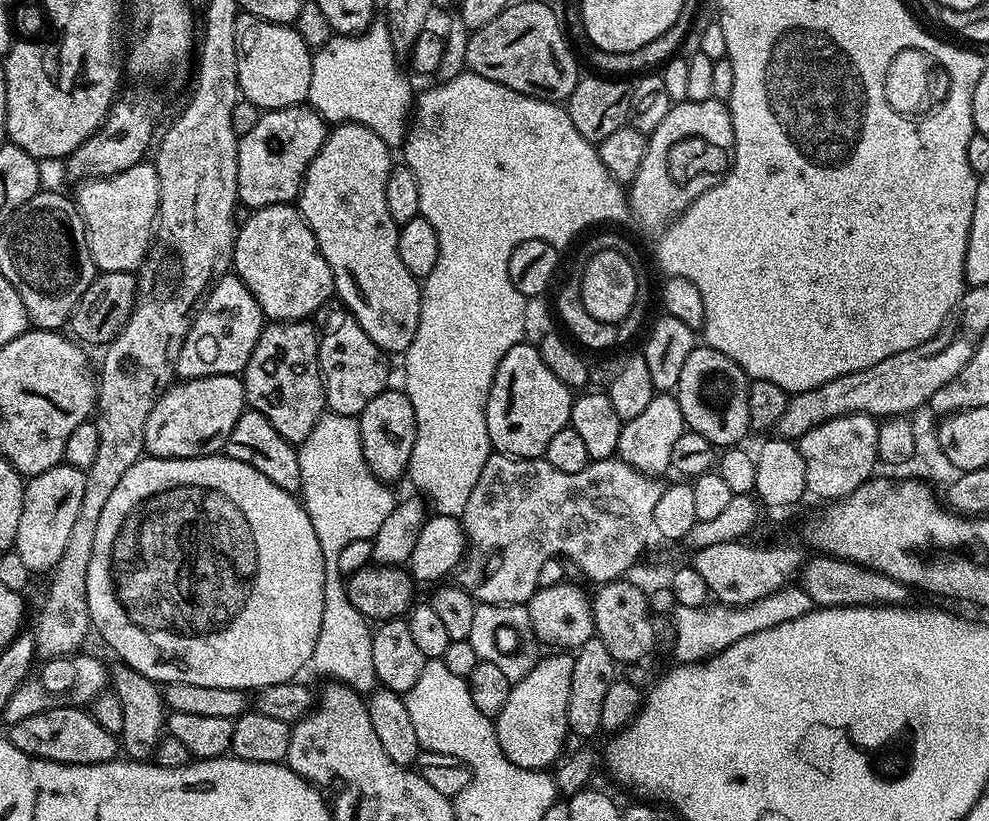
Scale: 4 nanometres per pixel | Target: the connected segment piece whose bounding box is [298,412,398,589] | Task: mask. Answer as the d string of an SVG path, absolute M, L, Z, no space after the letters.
M328 412L310 430L310 434L298 445L300 457L300 490L302 503L310 514L310 522L314 525L314 534L318 534L318 546L322 546L324 559L324 582L329 589L341 587L342 573L338 570L338 554L350 542L371 540L378 534L382 522L390 518L398 503L398 496L391 492L389 485L370 470L366 458L362 454L362 438L360 437L360 422L355 416L339 416L336 412Z

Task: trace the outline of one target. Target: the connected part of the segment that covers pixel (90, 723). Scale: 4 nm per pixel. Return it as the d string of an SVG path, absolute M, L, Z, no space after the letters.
M51 708L39 712L11 725L6 735L18 750L63 764L101 764L118 756L117 737L107 732L93 713L84 708Z

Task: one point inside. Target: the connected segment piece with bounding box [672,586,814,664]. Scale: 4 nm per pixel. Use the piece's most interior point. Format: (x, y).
(703, 632)

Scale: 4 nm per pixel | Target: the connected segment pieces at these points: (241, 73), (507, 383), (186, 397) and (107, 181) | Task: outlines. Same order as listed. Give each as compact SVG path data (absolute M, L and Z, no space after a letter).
M241 14L236 19L238 83L240 95L256 108L295 108L308 99L313 49L291 24L266 22L257 16Z
M521 342L506 350L492 379L486 406L486 430L497 453L534 460L543 457L558 430L569 427L573 393L542 362L535 343Z
M239 375L207 376L173 383L161 392L160 397L154 402L154 410L150 410L150 418L146 418L144 451L149 456L157 456L163 460L215 456L223 449L224 443L230 438L230 430L234 430L238 418L245 410L244 382Z
M141 162L113 176L88 178L74 192L76 207L88 231L90 254L100 272L135 273L148 255L160 205L155 163Z

